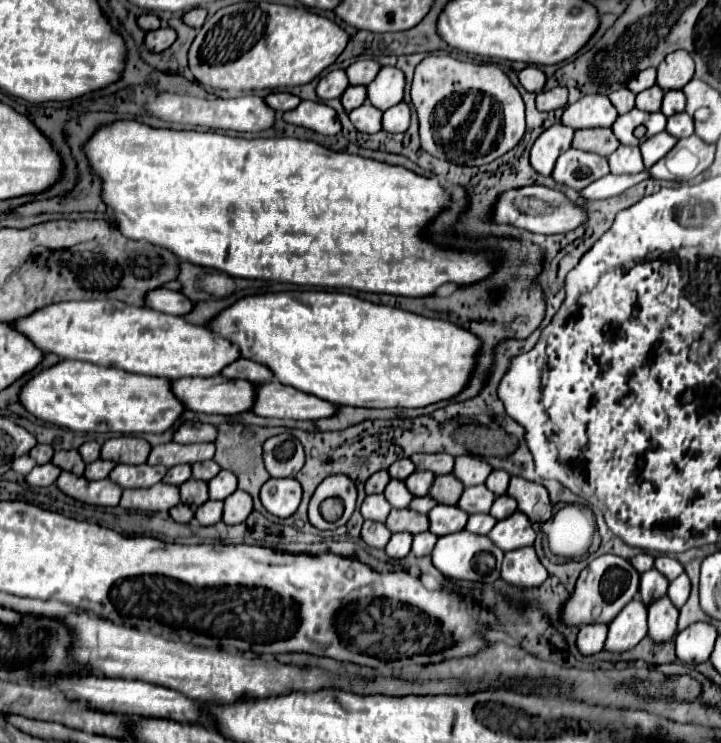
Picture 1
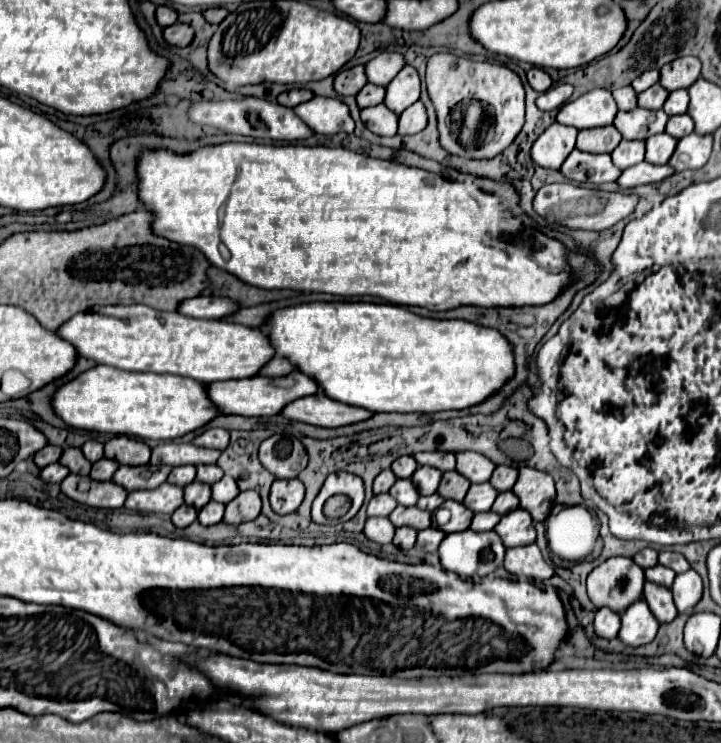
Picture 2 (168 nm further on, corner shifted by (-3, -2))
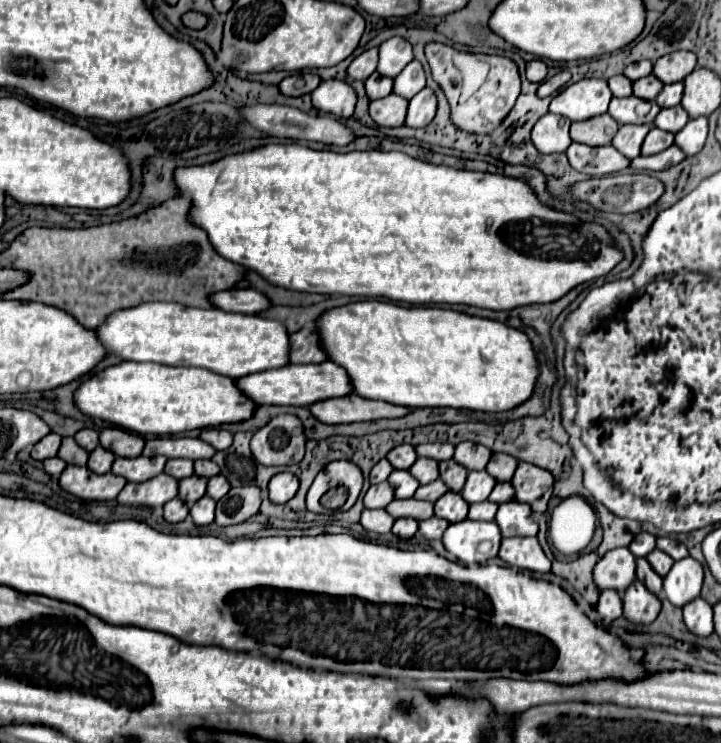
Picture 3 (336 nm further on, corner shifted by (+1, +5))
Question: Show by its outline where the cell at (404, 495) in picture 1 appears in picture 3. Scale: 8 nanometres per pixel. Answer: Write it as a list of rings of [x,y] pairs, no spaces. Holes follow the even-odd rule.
[[[393,470],[389,484],[395,488],[395,498],[411,498],[419,488],[419,482],[409,474],[409,470]]]

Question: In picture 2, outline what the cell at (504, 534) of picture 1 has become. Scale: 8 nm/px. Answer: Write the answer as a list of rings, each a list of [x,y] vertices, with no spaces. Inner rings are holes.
[[[515,509],[503,515],[495,531],[501,537],[505,547],[519,547],[519,545],[535,543],[533,519],[525,509]]]

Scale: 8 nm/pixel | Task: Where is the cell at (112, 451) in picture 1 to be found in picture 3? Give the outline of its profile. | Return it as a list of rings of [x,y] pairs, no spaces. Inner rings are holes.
[[[105,428],[101,430],[101,446],[123,458],[137,458],[141,456],[145,440],[121,428]]]

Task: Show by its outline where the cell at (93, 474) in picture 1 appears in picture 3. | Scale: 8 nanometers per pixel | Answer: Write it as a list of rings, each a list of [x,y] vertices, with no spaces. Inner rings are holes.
[[[99,446],[99,448],[95,448],[95,450],[89,454],[87,466],[89,466],[89,470],[93,470],[95,474],[105,474],[105,472],[111,470],[113,460],[115,460],[115,454]]]

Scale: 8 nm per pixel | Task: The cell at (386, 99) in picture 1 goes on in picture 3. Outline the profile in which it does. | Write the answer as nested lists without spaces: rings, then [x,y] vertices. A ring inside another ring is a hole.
[[[411,60],[409,66],[405,66],[403,72],[393,80],[393,94],[403,96],[407,100],[411,100],[423,88],[425,88],[425,74],[419,60]]]

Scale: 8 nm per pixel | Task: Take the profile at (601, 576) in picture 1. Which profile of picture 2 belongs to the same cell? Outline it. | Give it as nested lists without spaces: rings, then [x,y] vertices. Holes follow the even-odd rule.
[[[611,557],[587,577],[587,593],[597,609],[609,607],[623,613],[643,595],[643,569],[629,557]]]

